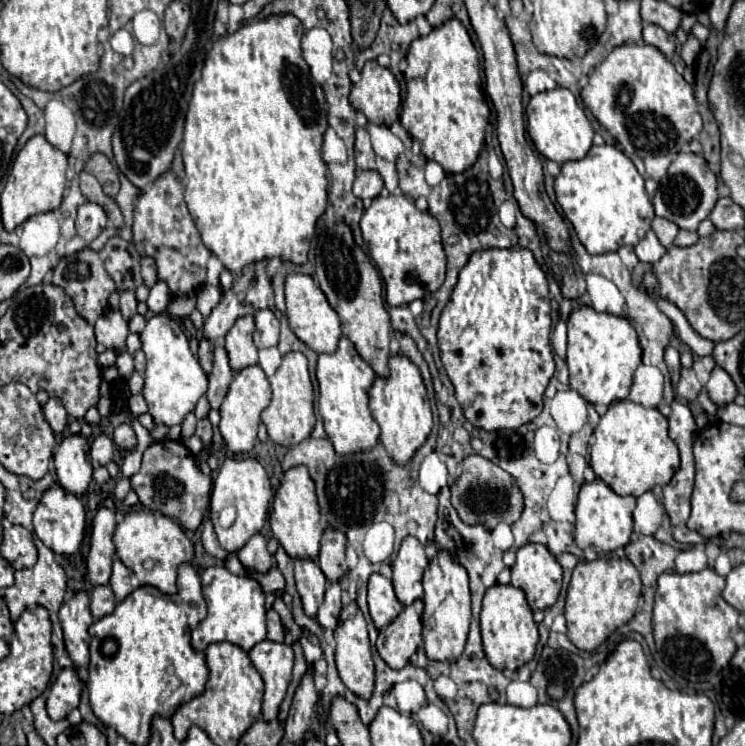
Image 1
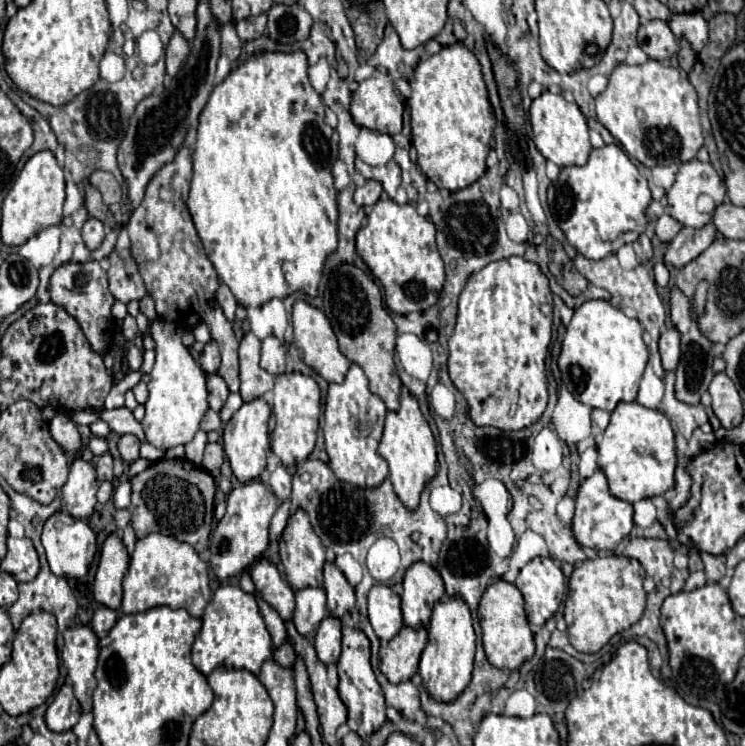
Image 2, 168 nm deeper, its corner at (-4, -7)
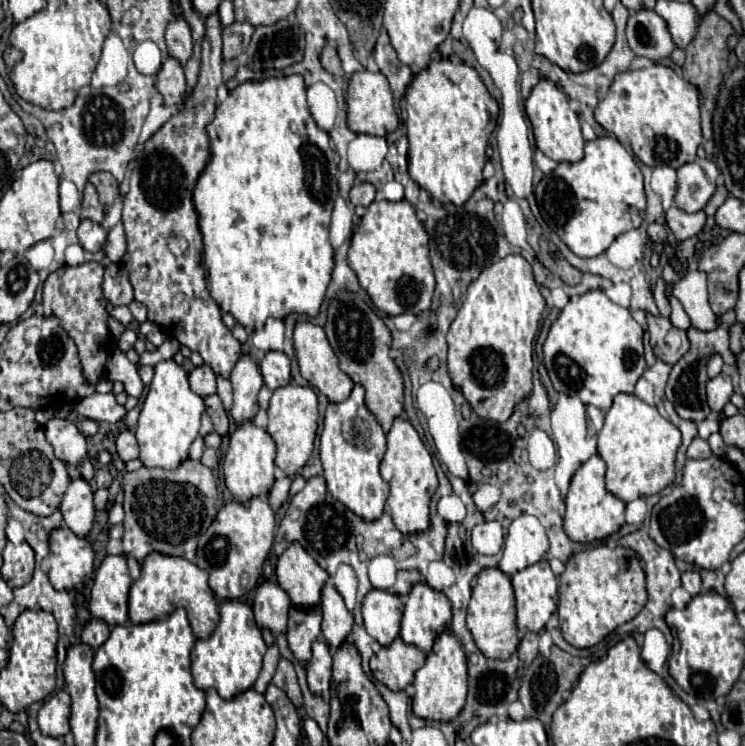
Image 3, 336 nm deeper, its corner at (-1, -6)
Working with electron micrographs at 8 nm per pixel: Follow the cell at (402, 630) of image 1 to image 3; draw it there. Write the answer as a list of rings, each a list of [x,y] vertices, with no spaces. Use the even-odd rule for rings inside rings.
[[[396,638],[390,646],[380,648],[378,654],[370,658],[370,670],[378,682],[398,692],[412,684],[416,670],[424,666],[426,656],[410,644]]]

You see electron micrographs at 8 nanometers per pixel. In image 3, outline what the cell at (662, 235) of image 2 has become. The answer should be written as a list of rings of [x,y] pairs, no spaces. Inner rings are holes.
[[[672,206],[672,208],[664,214],[664,218],[666,218],[666,226],[672,230],[672,234],[674,234],[674,238],[676,238],[678,242],[696,236],[696,234],[704,228],[704,224],[706,224],[706,214],[704,214],[704,210],[698,210],[698,212],[694,212],[694,214],[688,214],[688,212],[684,212],[684,210]]]

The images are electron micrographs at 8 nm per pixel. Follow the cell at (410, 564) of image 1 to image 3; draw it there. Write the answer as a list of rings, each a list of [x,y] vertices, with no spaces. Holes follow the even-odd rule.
[[[418,582],[408,594],[408,602],[404,606],[400,638],[428,654],[434,640],[448,630],[450,622],[450,600],[442,592],[432,590],[428,584]]]

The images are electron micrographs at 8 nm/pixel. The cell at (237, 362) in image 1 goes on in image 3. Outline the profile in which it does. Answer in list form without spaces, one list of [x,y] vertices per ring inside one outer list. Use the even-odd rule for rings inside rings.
[[[242,356],[230,374],[230,382],[234,388],[234,406],[230,416],[236,424],[246,420],[254,420],[258,412],[258,390],[264,386],[262,374],[252,356]]]

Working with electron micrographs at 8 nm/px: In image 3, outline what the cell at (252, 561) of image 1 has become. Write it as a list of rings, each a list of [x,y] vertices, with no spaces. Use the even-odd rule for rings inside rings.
[[[264,580],[254,592],[252,610],[256,616],[258,628],[268,628],[274,634],[286,632],[290,598],[278,584]]]

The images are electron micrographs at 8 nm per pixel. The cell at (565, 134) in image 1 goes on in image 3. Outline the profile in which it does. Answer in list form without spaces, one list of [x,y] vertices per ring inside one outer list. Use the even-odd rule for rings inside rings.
[[[542,78],[532,88],[532,94],[528,96],[524,110],[526,110],[526,116],[532,124],[532,132],[534,132],[538,150],[542,150],[554,162],[564,162],[564,160],[566,162],[578,162],[584,158],[584,140],[580,134],[578,114],[570,106],[568,96],[564,92],[560,92],[560,88],[552,80]]]

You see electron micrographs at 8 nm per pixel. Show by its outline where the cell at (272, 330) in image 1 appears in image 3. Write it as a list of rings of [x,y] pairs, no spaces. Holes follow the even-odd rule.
[[[268,352],[260,362],[260,372],[270,390],[290,384],[290,360],[284,352]]]

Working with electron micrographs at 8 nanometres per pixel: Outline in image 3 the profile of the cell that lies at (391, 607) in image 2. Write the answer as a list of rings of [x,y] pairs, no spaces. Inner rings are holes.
[[[370,590],[362,602],[366,632],[380,642],[380,646],[390,646],[400,634],[404,604],[400,596],[386,590]]]

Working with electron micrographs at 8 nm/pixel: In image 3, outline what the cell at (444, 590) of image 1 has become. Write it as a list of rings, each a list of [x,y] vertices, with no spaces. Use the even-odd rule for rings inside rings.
[[[446,630],[436,638],[434,648],[426,658],[426,664],[416,672],[414,678],[416,694],[412,698],[414,716],[434,722],[452,722],[464,708],[466,690],[468,690],[466,680],[468,674],[466,674],[466,656],[462,652],[462,644],[450,630]]]

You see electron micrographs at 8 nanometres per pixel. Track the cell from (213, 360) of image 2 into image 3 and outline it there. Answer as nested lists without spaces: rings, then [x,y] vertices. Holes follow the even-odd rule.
[[[200,366],[200,368],[194,368],[192,374],[190,374],[190,388],[192,392],[196,392],[198,396],[206,398],[210,394],[216,394],[216,376],[214,372],[210,370],[210,366]]]

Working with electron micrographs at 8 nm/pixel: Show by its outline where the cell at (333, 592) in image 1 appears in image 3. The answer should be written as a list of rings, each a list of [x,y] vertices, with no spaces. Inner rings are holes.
[[[318,640],[312,646],[312,660],[306,666],[308,672],[308,686],[310,692],[316,696],[324,696],[330,688],[332,678],[332,652],[326,642]]]

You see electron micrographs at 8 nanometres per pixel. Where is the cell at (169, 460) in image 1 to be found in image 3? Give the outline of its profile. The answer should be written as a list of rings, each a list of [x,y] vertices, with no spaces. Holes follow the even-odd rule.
[[[186,460],[178,470],[134,470],[124,472],[120,478],[124,490],[124,556],[132,556],[138,564],[152,552],[164,556],[180,556],[194,560],[198,534],[204,522],[216,518],[218,490],[210,468],[198,460]]]

